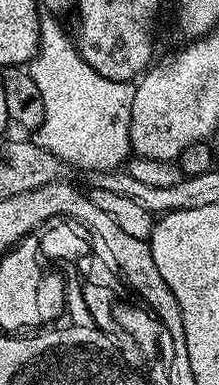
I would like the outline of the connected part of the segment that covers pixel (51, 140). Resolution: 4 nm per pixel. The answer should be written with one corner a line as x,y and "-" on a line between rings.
41,18
41,42
31,62
31,72
43,95
43,123
35,130
35,140
66,166
107,173
117,157
128,158
131,150
131,103
134,86
99,75
79,55
74,40
65,34
58,18

